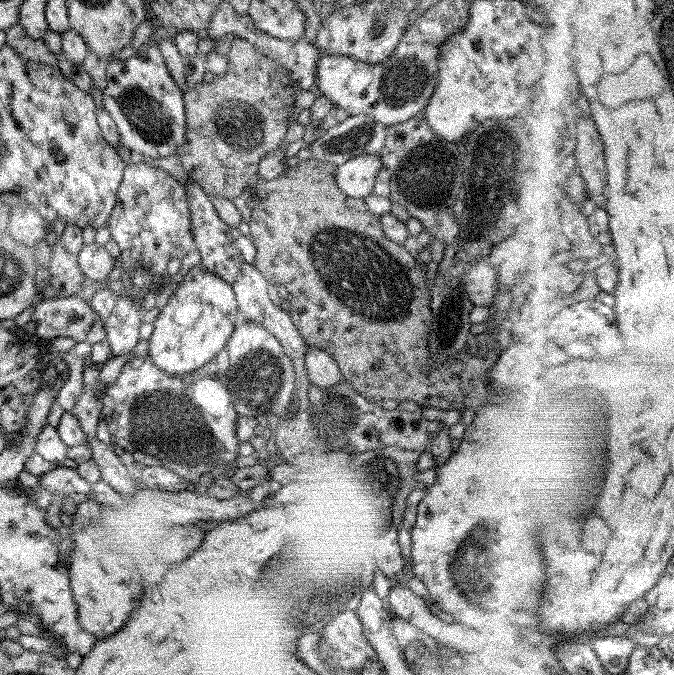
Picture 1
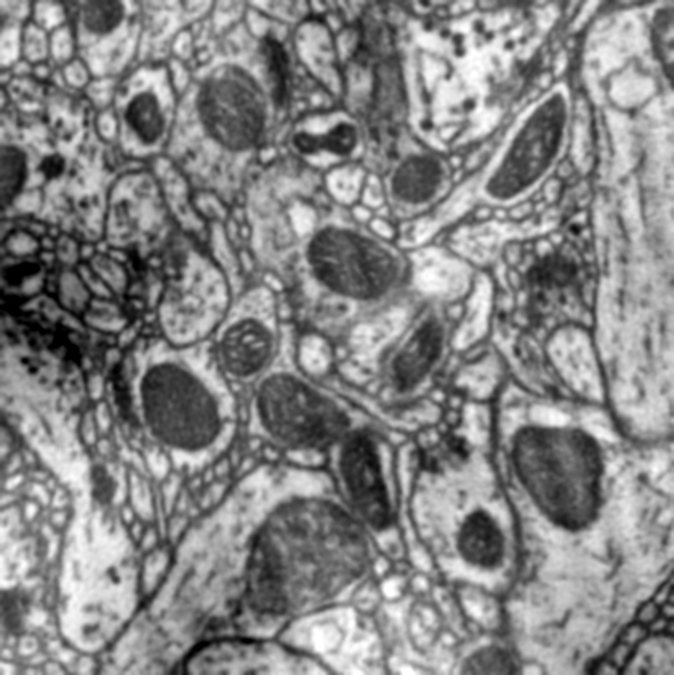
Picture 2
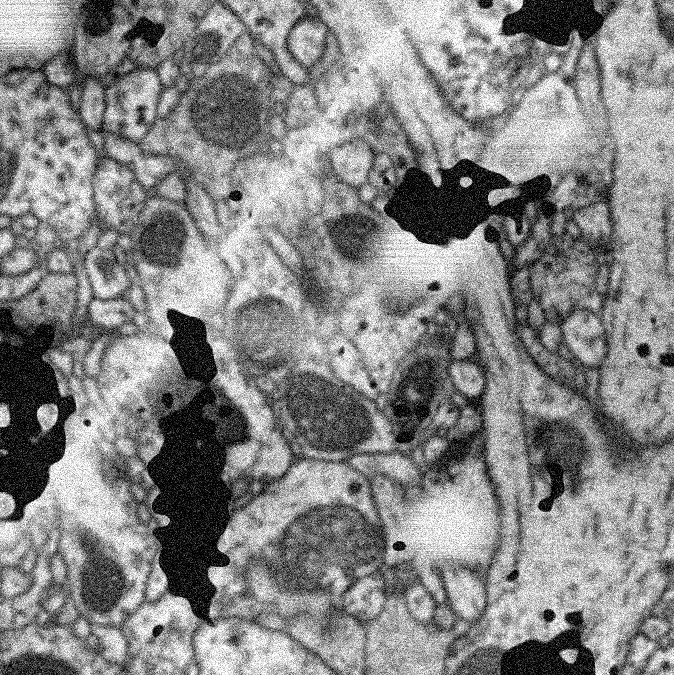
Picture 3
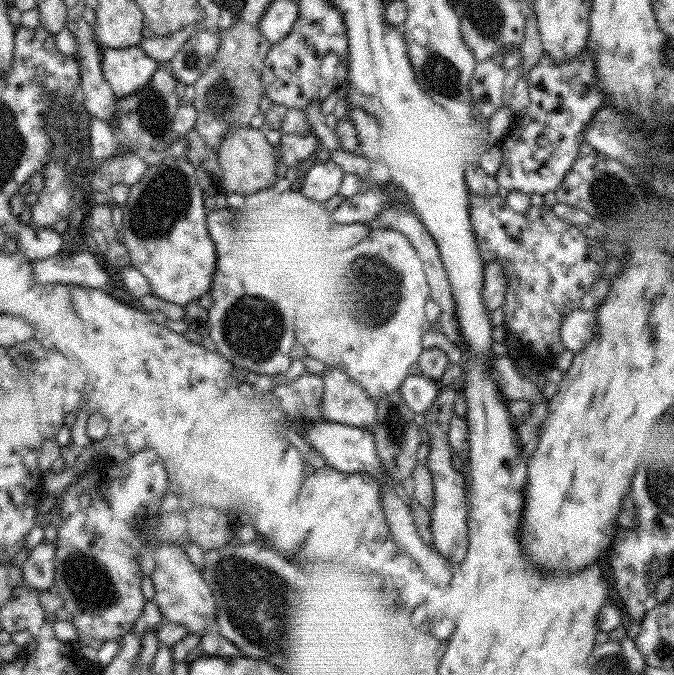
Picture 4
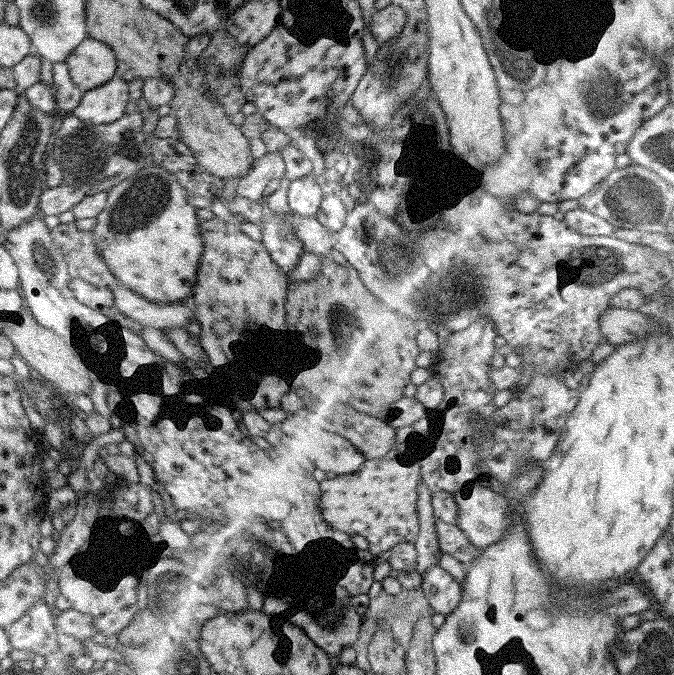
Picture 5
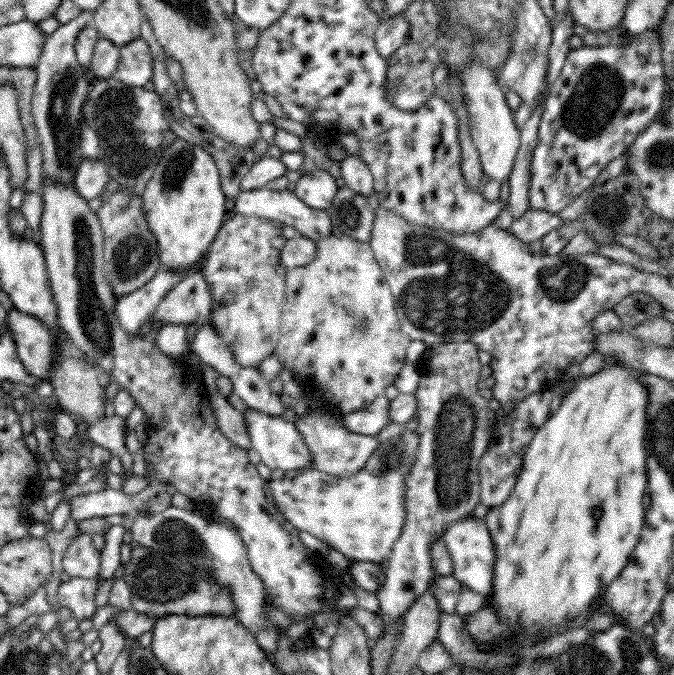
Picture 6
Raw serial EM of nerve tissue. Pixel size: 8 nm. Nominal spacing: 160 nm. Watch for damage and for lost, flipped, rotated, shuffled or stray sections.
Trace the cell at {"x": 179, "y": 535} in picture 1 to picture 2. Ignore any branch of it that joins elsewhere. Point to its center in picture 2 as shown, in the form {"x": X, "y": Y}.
{"x": 154, "y": 567}

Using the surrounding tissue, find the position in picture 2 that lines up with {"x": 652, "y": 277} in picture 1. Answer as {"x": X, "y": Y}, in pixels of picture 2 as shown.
{"x": 636, "y": 281}

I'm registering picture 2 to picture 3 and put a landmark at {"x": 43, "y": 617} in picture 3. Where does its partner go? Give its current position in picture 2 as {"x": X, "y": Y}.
{"x": 21, "y": 652}

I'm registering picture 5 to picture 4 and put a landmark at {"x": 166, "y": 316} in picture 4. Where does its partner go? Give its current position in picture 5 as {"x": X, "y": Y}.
{"x": 159, "y": 331}

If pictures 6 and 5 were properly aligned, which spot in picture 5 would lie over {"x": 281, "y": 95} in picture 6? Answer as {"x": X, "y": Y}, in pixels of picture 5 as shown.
{"x": 262, "y": 105}

